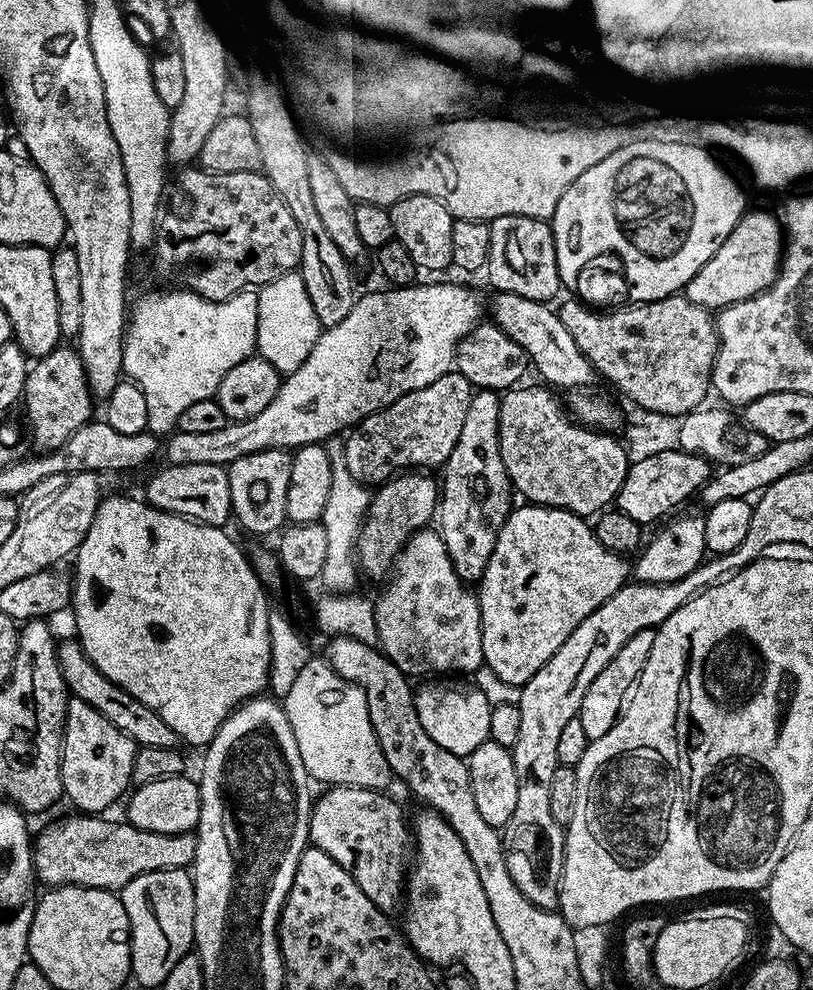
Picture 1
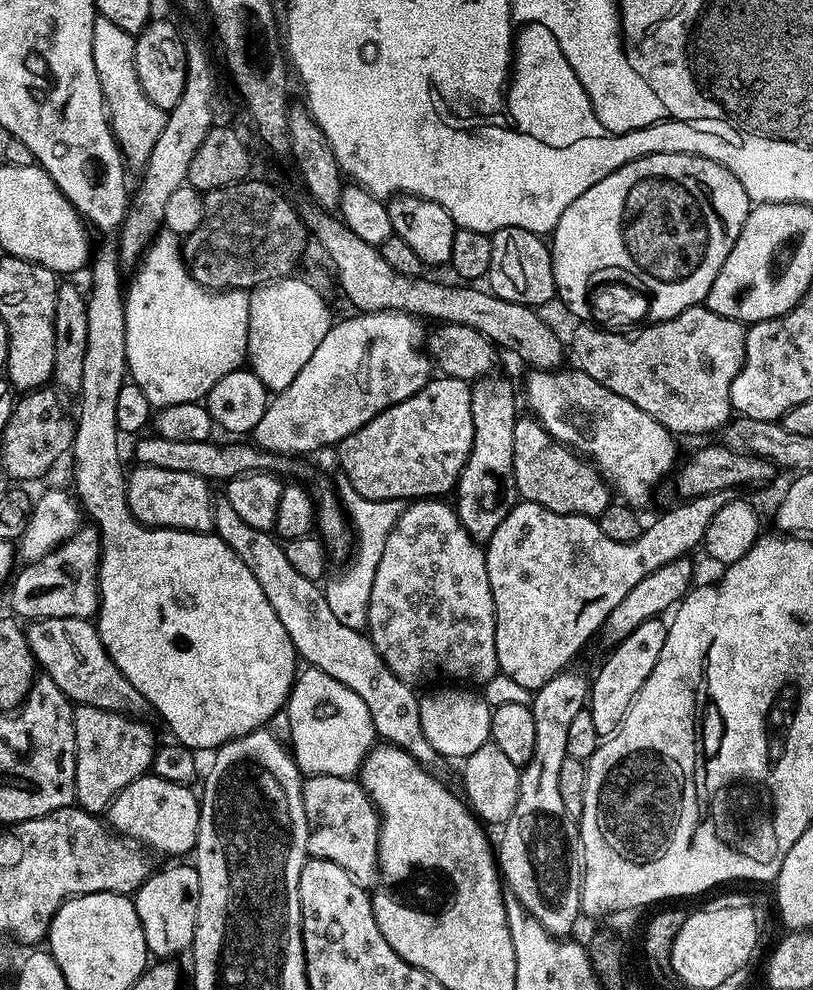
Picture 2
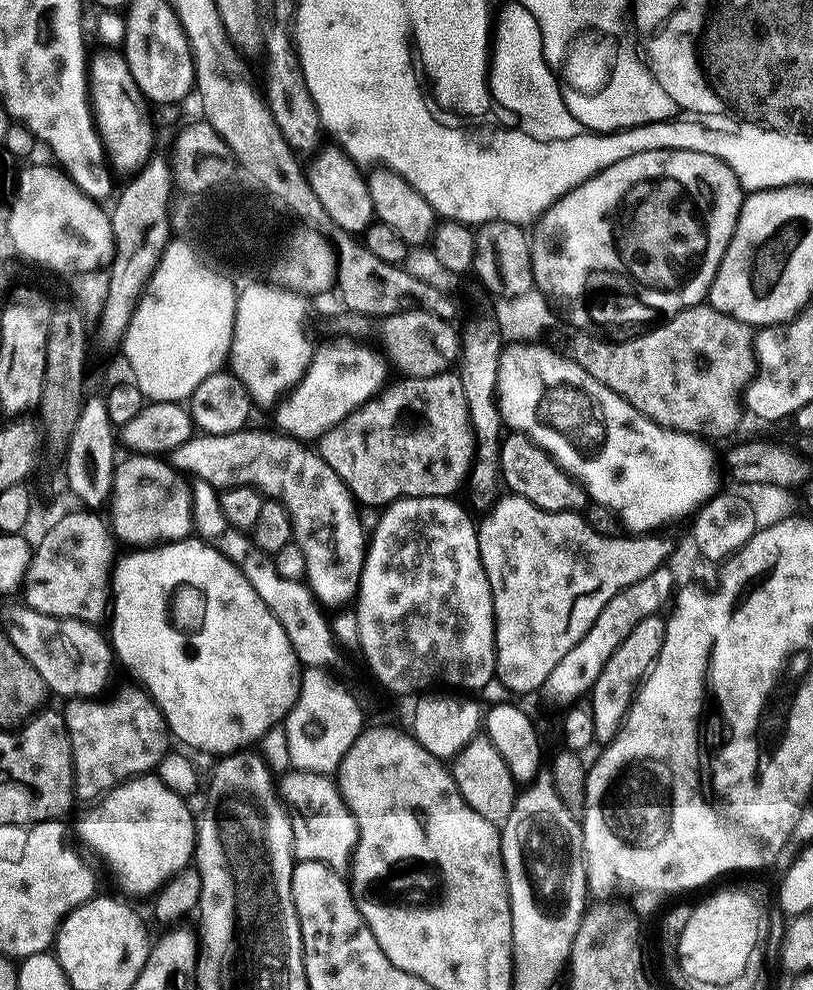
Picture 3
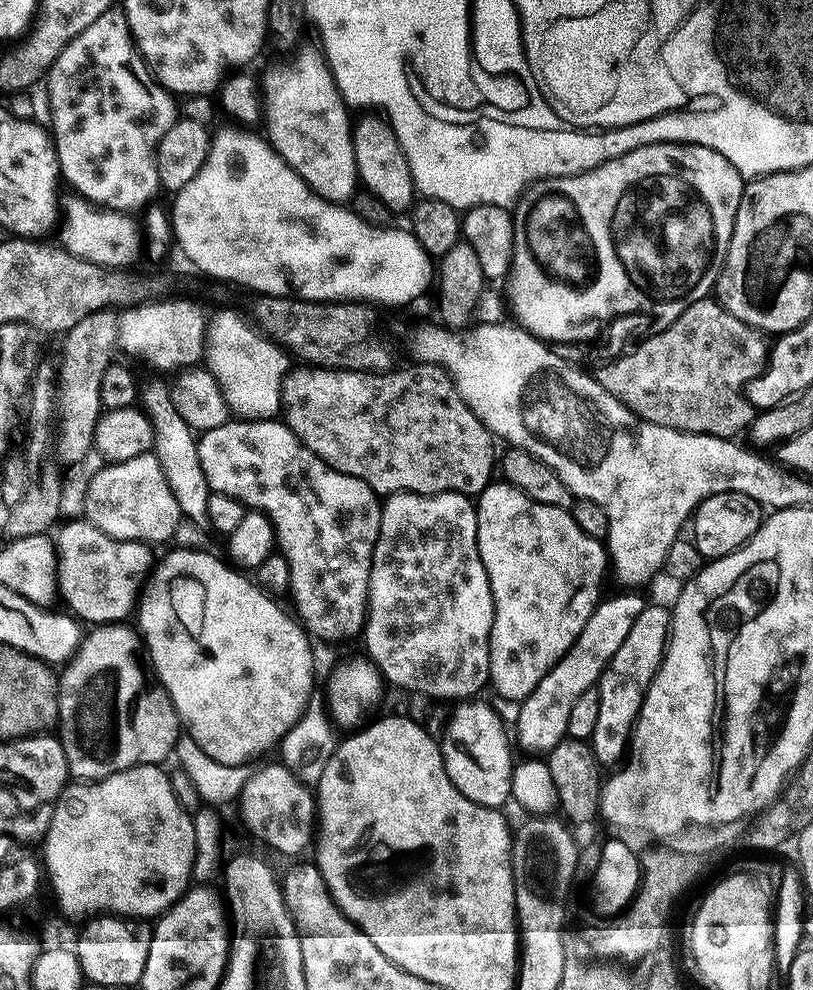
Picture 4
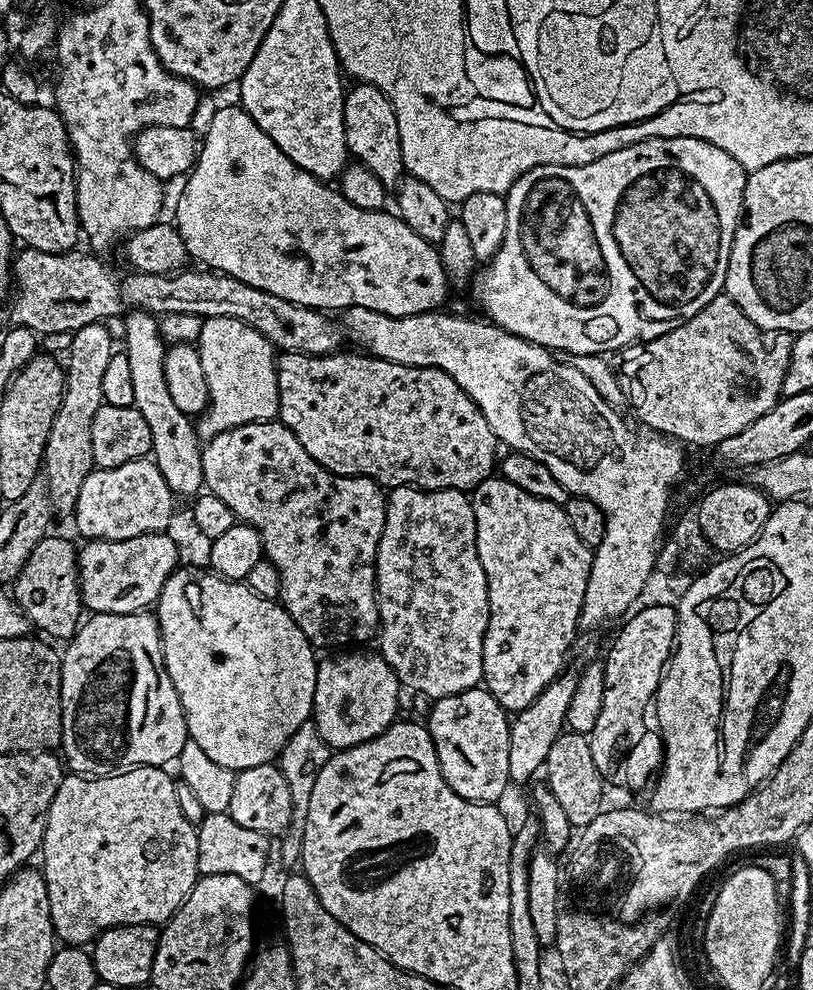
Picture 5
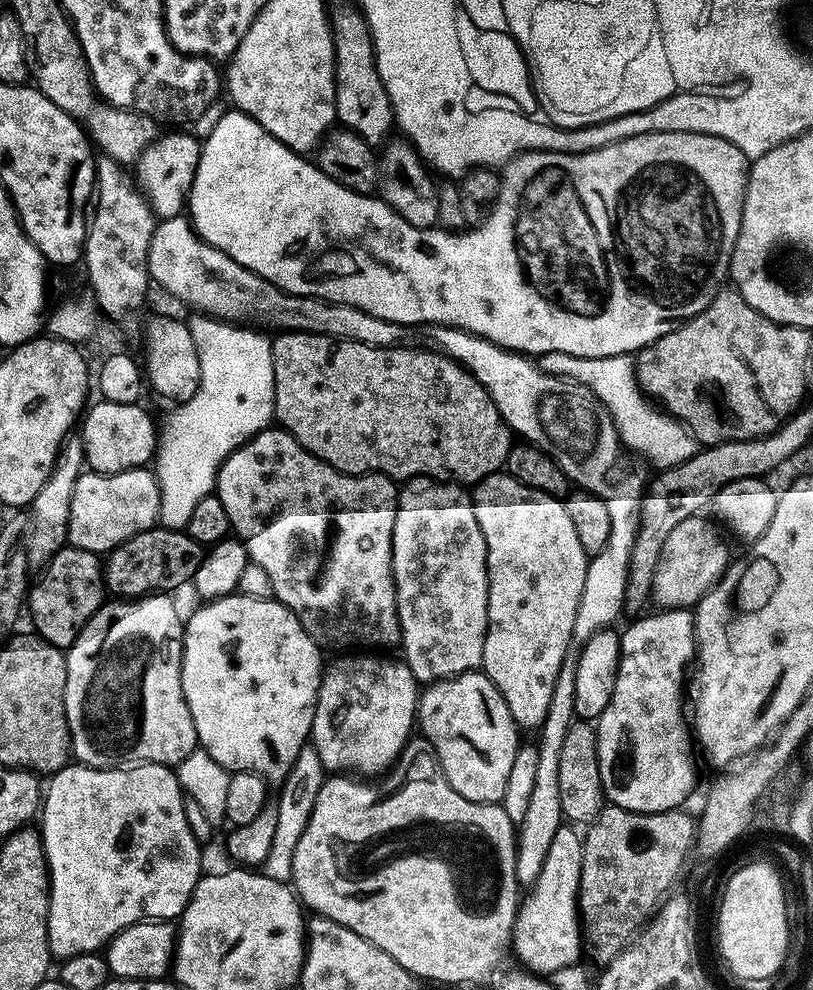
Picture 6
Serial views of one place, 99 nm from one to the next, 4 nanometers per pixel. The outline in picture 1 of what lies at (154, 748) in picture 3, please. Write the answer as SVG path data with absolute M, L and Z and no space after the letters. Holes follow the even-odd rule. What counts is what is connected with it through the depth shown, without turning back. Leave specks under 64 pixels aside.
M75 698L68 701L68 718L64 723L64 727L64 756L60 759L64 796L76 807L73 809L79 810L81 813L107 813L107 808L120 795L123 797L129 791L138 746L125 732L118 730L118 726L114 726L103 714L98 710L94 710L94 706Z

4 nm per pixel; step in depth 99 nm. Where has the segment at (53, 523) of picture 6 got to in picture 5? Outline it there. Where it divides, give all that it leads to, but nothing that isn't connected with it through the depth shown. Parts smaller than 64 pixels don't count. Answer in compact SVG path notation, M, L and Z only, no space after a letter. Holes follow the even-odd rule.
M107 323L82 326L77 332L71 333L68 344L68 364L66 360L66 375L64 377L64 397L58 406L58 414L54 414L54 422L50 426L50 434L46 438L44 447L44 462L42 475L48 481L50 490L50 502L57 513L71 513L78 502L78 493L82 491L82 482L94 471L92 459L94 458L94 442L90 442L90 432L94 426L94 414L98 414L102 398L102 378L106 371L106 365L114 355L112 348L112 336L108 333Z

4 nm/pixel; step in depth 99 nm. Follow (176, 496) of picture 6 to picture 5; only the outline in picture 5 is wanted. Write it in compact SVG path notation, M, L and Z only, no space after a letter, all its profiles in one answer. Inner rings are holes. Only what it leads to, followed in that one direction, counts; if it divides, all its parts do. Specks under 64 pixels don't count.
M210 318L201 323L198 347L208 386L208 411L198 420L201 437L211 438L243 424L263 424L277 419L278 356L267 338L234 318Z

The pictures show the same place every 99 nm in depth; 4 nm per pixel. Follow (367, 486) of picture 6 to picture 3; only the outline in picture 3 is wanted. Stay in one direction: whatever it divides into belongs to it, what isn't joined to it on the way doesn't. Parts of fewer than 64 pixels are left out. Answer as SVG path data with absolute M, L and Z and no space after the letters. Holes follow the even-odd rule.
M253 426L245 427L238 432L231 432L230 434L214 434L209 436L207 434L193 434L186 442L182 442L182 446L178 446L170 454L170 463L177 473L187 474L189 477L197 480L205 480L210 482L210 486L217 490L223 490L225 488L255 488L261 496L269 500L277 500L280 505L284 507L288 512L288 518L292 523L292 538L296 544L298 550L302 552L302 558L304 559L304 580L307 587L310 589L313 597L325 609L338 608L334 610L340 610L343 604L351 605L355 601L356 594L360 590L360 575L364 569L364 553L366 551L366 528L364 532L364 524L360 521L361 509L358 507L357 501L354 499L352 492L342 482L342 478L338 478L338 474L334 474L334 470L330 470L328 463L320 457L319 451L313 450L312 452L307 443L296 440L293 436L286 436L279 430L271 430L272 432L259 432L258 429L252 428Z

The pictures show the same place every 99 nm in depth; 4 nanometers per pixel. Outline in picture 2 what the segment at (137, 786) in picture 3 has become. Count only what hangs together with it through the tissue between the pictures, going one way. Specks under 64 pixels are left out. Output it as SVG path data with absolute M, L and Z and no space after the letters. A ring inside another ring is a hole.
M151 774L139 776L112 799L106 809L107 823L121 837L145 849L153 848L164 856L172 856L168 858L183 857L180 856L183 852L191 853L196 847L200 821L200 801L192 790L187 784L166 782Z

